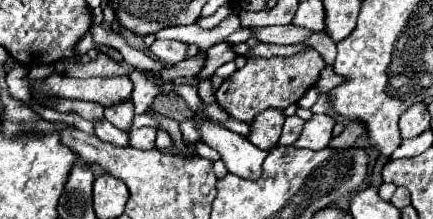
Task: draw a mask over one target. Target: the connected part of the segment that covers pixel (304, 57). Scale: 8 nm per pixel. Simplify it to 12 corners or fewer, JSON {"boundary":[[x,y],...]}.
{"boundary":[[315,51],[249,57],[215,91],[235,119],[297,103],[325,67]]}

